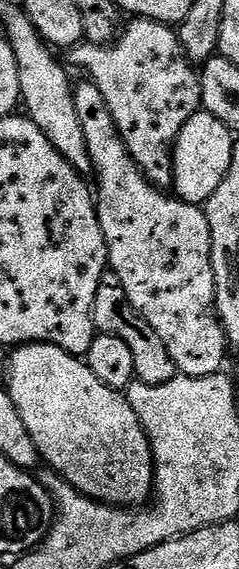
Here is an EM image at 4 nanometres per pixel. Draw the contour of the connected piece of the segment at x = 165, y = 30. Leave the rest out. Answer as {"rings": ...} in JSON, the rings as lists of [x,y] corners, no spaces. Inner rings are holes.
{"rings":[[[139,18],[133,19],[131,23],[110,44],[81,42],[76,47],[67,49],[67,63],[73,69],[81,68],[92,75],[89,77],[98,86],[98,90],[102,90],[102,98],[106,98],[120,137],[130,150],[134,162],[144,171],[144,176],[151,184],[161,190],[168,190],[172,188],[172,149],[176,147],[178,134],[182,126],[186,126],[188,119],[202,108],[200,77],[197,69],[186,58],[175,27],[160,24],[157,20]]]}

